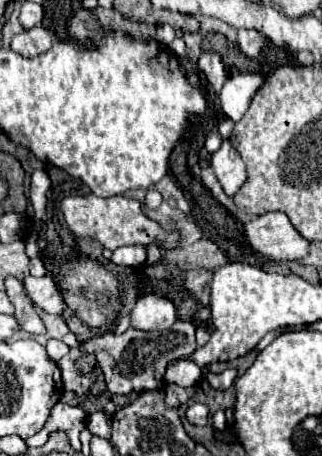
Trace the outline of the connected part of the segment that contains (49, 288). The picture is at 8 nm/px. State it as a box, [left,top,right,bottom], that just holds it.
[23,276,65,314]

